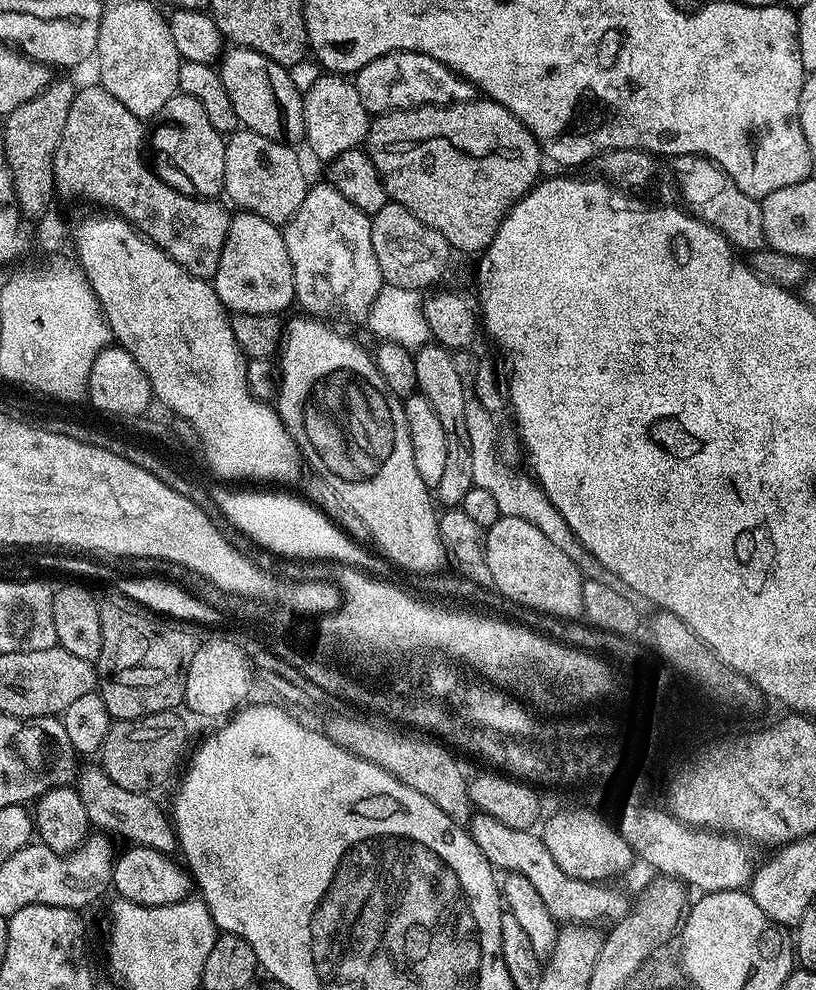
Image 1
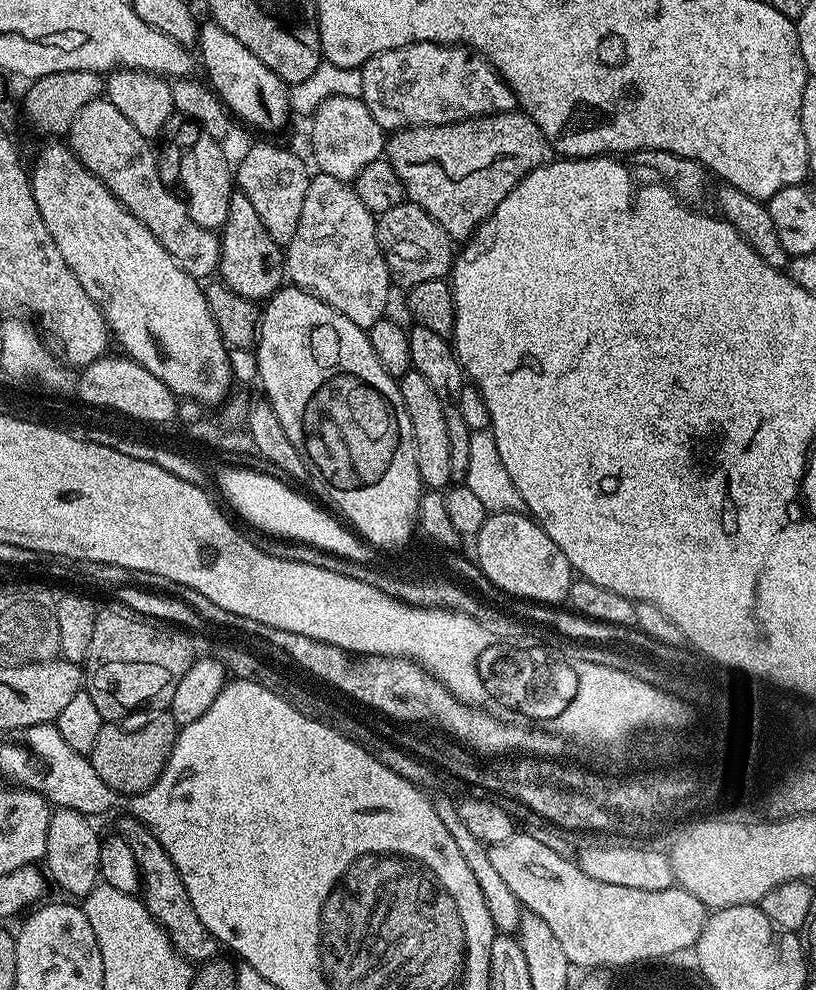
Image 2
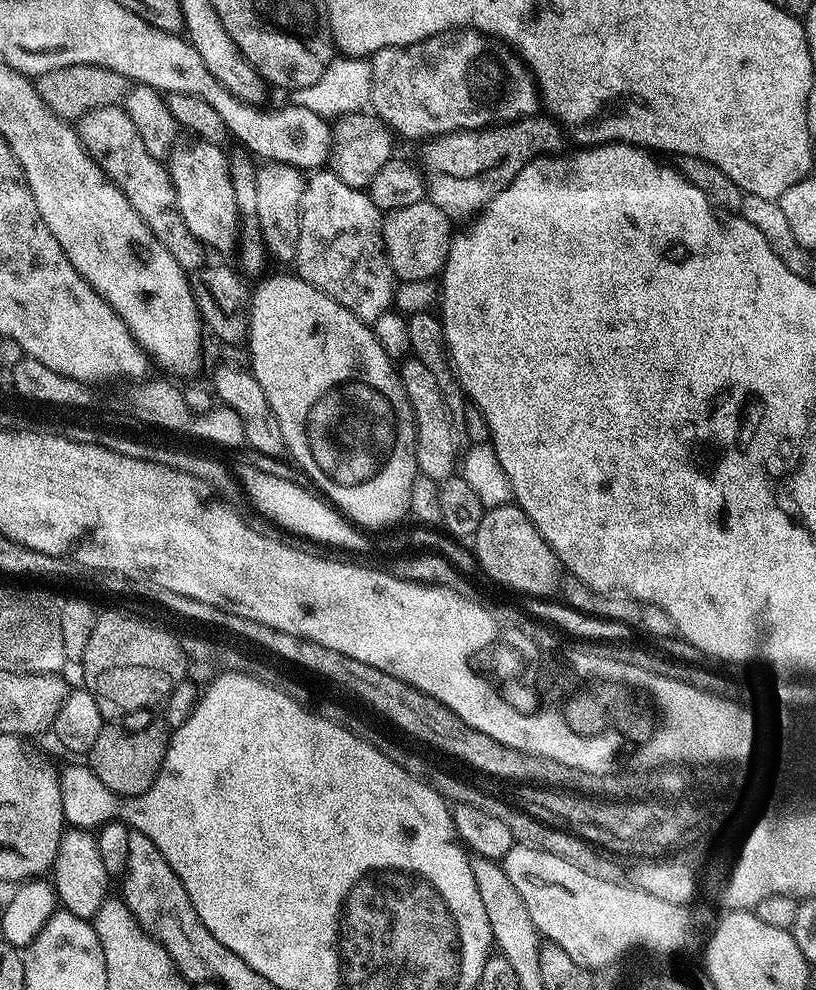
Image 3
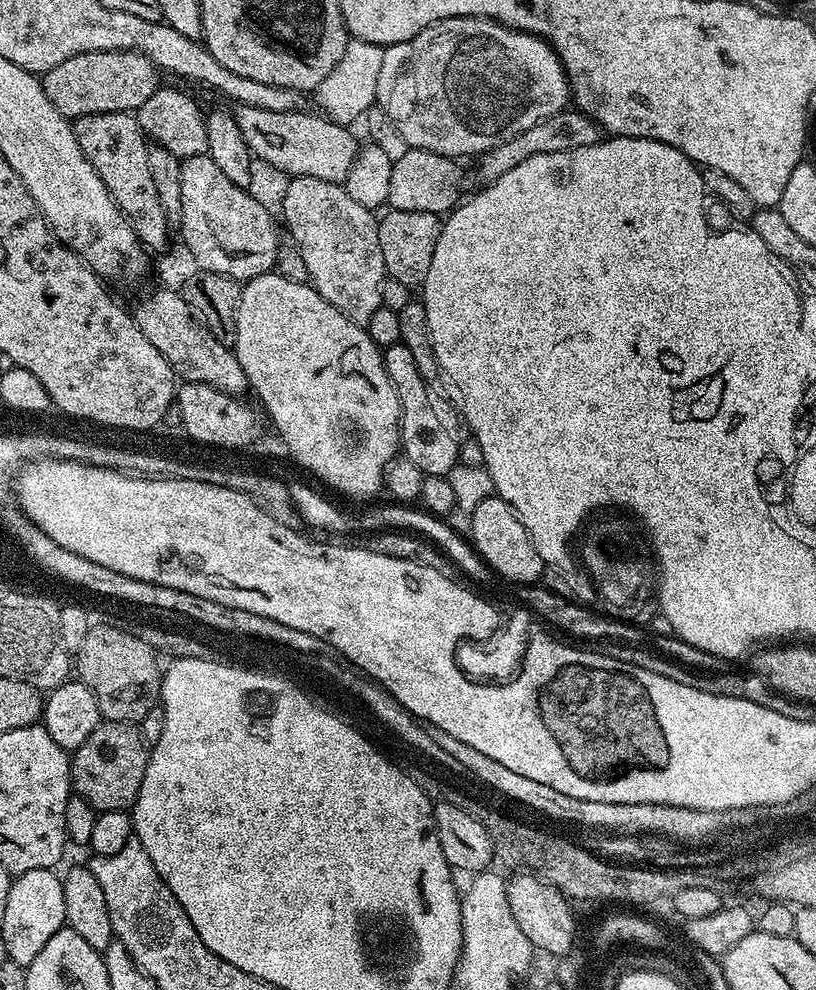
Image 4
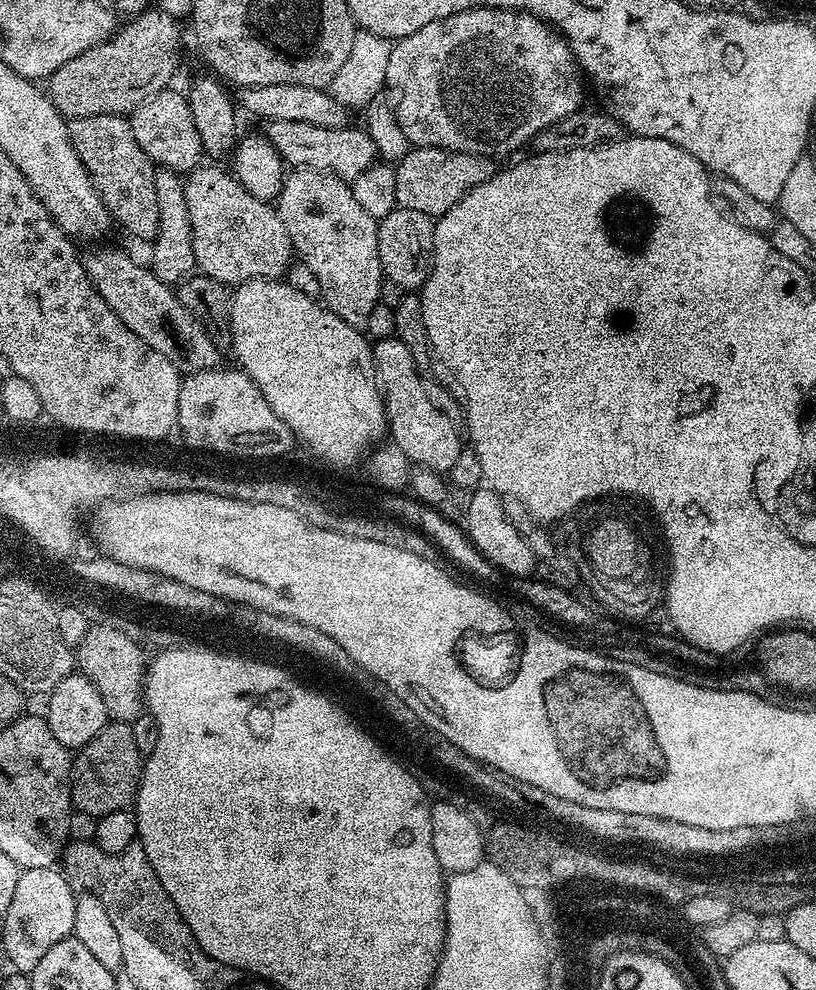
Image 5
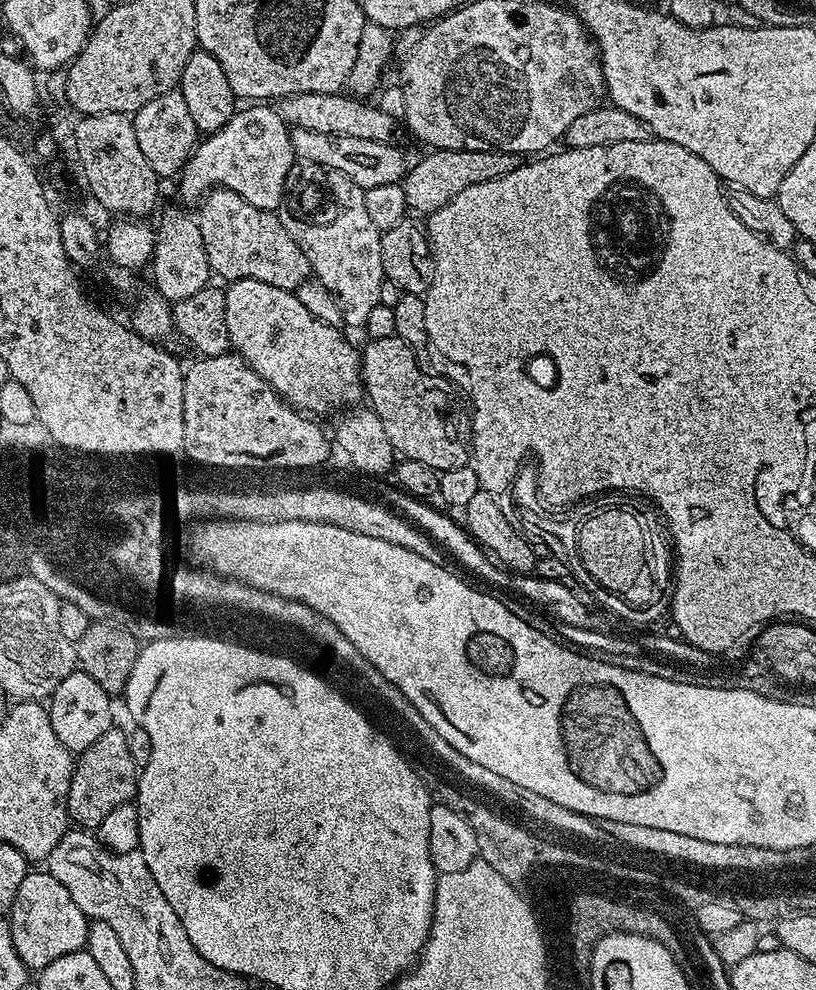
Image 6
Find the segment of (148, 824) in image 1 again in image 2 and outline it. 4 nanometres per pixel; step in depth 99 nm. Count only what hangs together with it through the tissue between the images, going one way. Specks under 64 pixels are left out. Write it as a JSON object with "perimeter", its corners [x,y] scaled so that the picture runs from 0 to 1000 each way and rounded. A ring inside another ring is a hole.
{"perimeter":[[[152,822],[152,825],[143,830],[141,839],[154,851],[154,855],[159,855],[159,863],[164,863],[167,868],[167,874],[172,880],[174,910],[179,919],[201,937],[217,961],[232,972],[266,969],[267,952],[256,943],[252,935],[248,935],[243,923],[238,923],[233,903],[228,903],[228,895],[218,879],[213,871],[208,871],[208,863],[199,859],[199,851],[189,846],[186,837],[179,835],[173,828],[165,828],[161,822]]]}

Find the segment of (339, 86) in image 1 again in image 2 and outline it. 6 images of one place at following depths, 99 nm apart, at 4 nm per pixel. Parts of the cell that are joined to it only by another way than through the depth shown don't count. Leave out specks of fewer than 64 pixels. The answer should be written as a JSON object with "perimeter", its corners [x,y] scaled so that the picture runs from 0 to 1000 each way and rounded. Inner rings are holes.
{"perimeter":[[[440,97],[400,99],[400,103],[395,103],[395,107],[390,107],[390,111],[382,114],[380,124],[382,124],[382,158],[387,161],[388,166],[386,169],[391,173],[404,176],[404,180],[423,184],[435,183],[436,177],[444,172],[449,172],[449,168],[453,168],[453,164],[467,161],[472,157],[472,130],[466,129],[463,123],[458,123],[458,115],[453,115],[453,111],[449,111],[449,107]]]}

